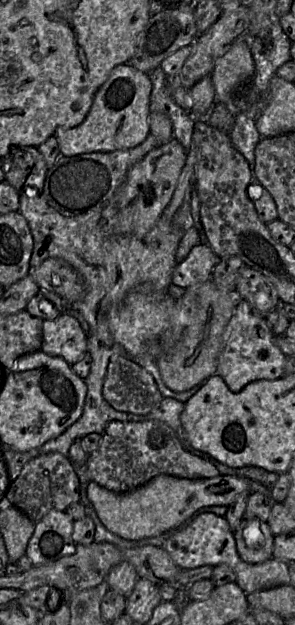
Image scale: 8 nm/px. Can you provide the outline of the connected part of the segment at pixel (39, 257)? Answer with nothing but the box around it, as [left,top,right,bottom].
[19,134,186,455]

